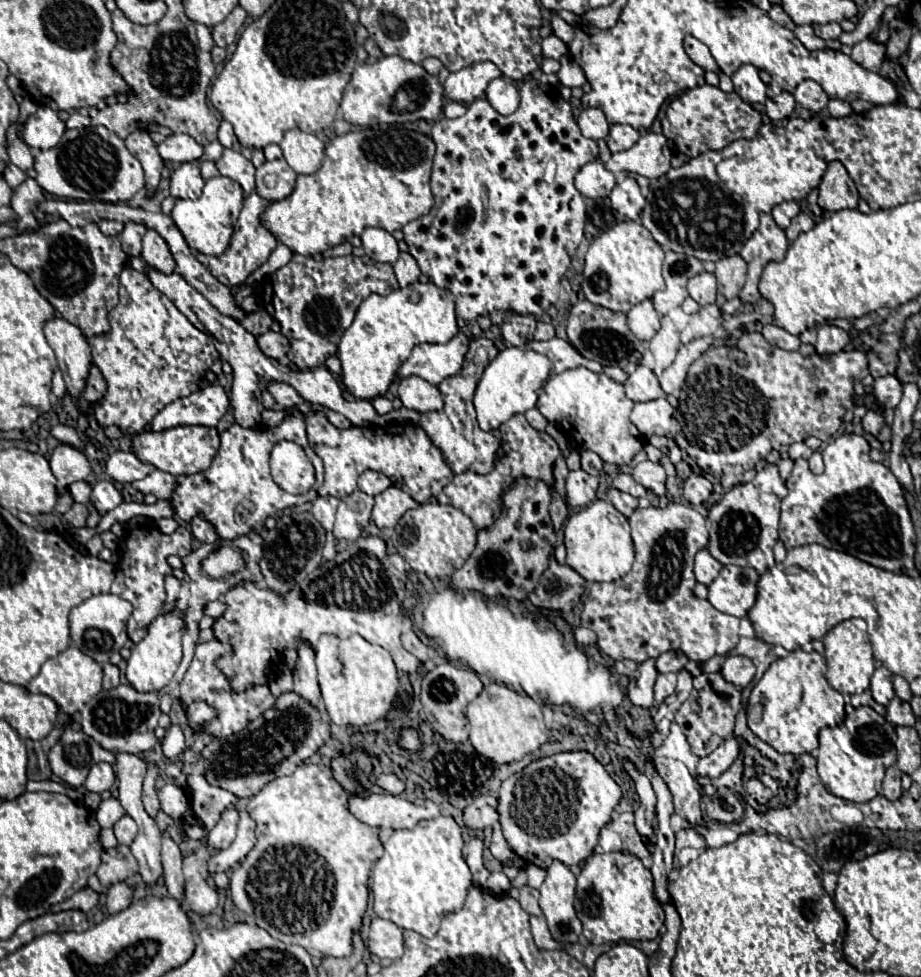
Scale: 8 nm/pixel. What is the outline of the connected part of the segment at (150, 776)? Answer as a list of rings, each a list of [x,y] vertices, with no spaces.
[[[149,766],[147,768],[147,776],[145,776],[145,784],[143,784],[143,806],[145,806],[145,812],[149,816],[157,816],[157,812],[159,812],[155,780],[157,780],[157,768]]]

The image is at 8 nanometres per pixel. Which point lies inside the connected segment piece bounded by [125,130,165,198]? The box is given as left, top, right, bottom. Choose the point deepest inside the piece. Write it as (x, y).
(139, 143)

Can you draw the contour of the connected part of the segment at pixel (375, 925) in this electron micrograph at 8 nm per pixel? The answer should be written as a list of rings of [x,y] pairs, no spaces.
[[[373,918],[369,932],[369,952],[379,958],[397,960],[403,956],[403,930],[391,920]]]

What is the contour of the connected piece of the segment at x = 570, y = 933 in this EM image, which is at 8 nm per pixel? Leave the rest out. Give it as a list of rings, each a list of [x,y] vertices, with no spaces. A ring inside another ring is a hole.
[[[555,860],[547,868],[547,878],[539,888],[539,892],[541,892],[539,906],[543,910],[553,940],[563,946],[575,944],[581,936],[583,926],[573,908],[575,898],[573,872],[565,864]]]

